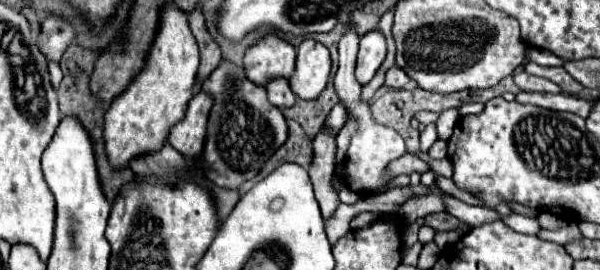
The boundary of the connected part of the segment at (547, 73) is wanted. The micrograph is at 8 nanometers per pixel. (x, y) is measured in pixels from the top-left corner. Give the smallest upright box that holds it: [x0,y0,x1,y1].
[525,61,583,95]

